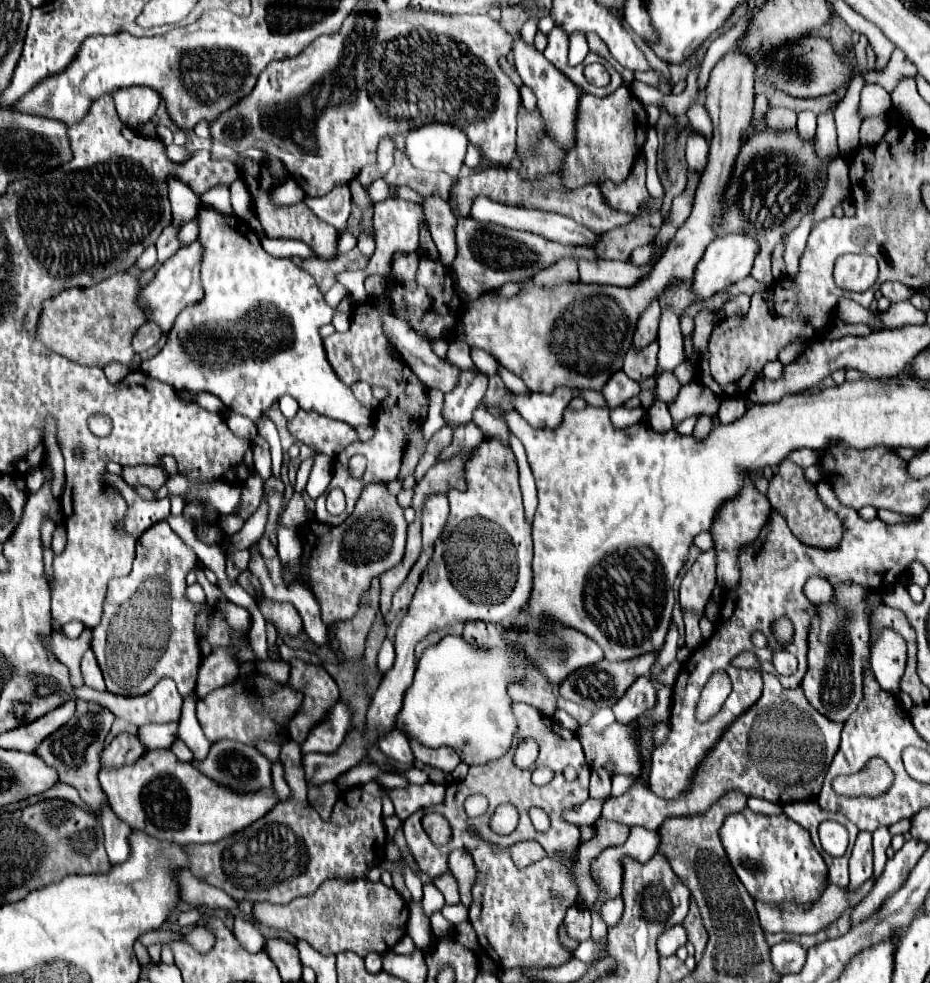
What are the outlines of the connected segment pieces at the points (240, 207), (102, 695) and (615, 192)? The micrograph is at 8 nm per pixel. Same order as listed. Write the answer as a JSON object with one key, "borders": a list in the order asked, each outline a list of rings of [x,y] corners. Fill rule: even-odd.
{"borders":[[[[237,179],[237,181],[231,185],[231,205],[233,205],[233,213],[239,215],[241,219],[253,217],[251,197],[249,197],[249,191],[247,191],[243,179]]],[[[169,677],[161,679],[151,693],[145,693],[145,695],[139,695],[139,697],[121,697],[121,695],[113,695],[109,691],[95,691],[95,689],[89,689],[87,685],[79,687],[75,693],[77,693],[79,699],[99,703],[101,707],[109,709],[115,717],[125,719],[125,721],[129,721],[137,727],[147,725],[147,723],[177,723],[179,715],[181,715],[181,703],[183,703],[183,697],[179,695],[179,691],[175,687],[175,681],[169,679]]],[[[639,155],[637,163],[633,165],[633,169],[625,181],[597,183],[597,187],[601,189],[601,193],[605,193],[605,199],[609,201],[609,205],[613,205],[613,209],[625,211],[631,215],[637,215],[643,209],[647,209],[651,195],[645,187],[645,167],[647,167],[645,155]]]]}

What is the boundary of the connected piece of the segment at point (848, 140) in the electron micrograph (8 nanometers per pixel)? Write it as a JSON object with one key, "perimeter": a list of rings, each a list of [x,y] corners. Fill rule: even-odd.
{"perimeter":[[[859,75],[853,77],[845,99],[840,101],[834,111],[837,143],[841,155],[851,154],[859,146],[859,131],[862,123],[859,115],[860,92],[863,79]]]}

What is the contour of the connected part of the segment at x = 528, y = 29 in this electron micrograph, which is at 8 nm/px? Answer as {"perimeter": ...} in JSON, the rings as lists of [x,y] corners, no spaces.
{"perimeter":[[[529,17],[527,21],[525,21],[525,25],[523,25],[523,29],[521,29],[521,35],[523,35],[523,39],[525,41],[529,41],[529,43],[533,43],[533,37],[535,37],[535,33],[537,33],[537,17]]]}

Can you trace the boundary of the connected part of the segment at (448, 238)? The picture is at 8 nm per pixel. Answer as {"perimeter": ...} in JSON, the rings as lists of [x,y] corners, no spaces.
{"perimeter":[[[427,195],[423,197],[421,207],[425,209],[425,221],[431,229],[431,237],[439,249],[441,261],[450,267],[456,257],[456,225],[457,217],[449,207],[449,201],[445,201],[439,195]]]}

